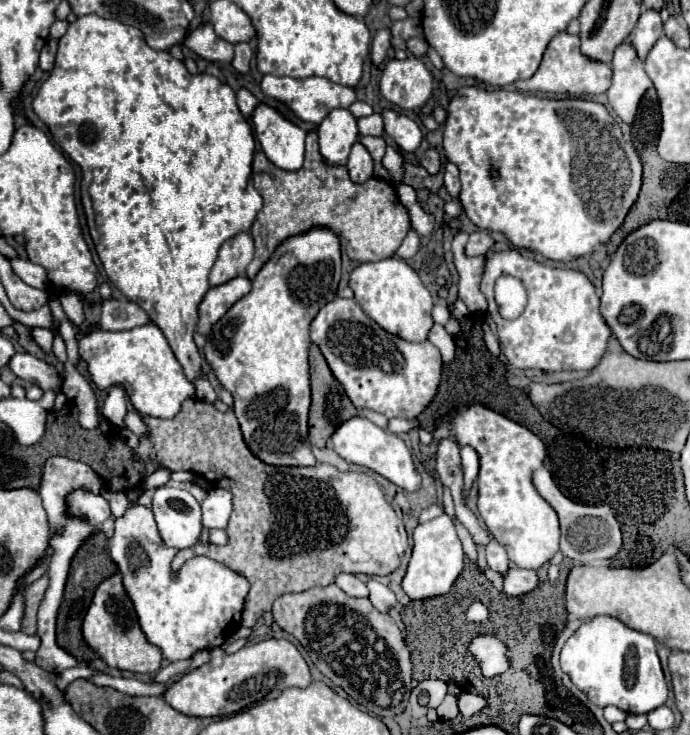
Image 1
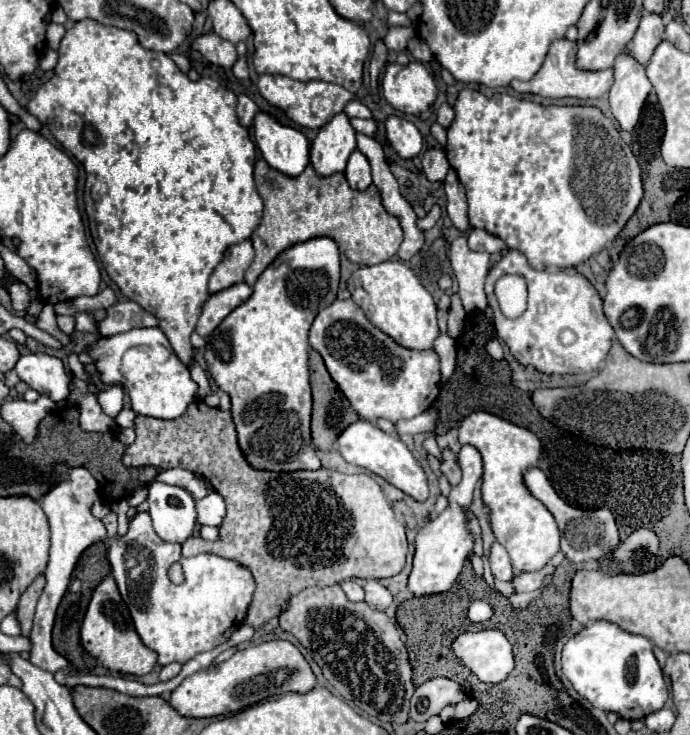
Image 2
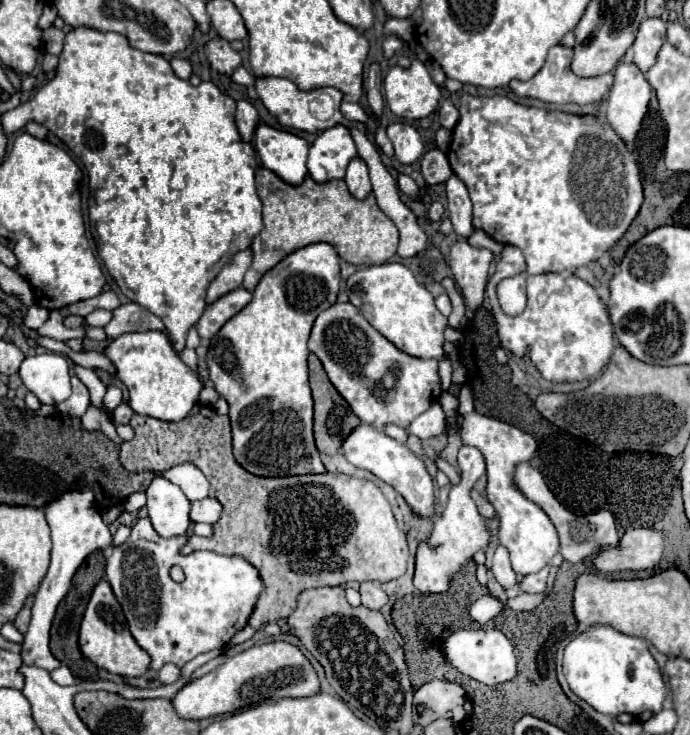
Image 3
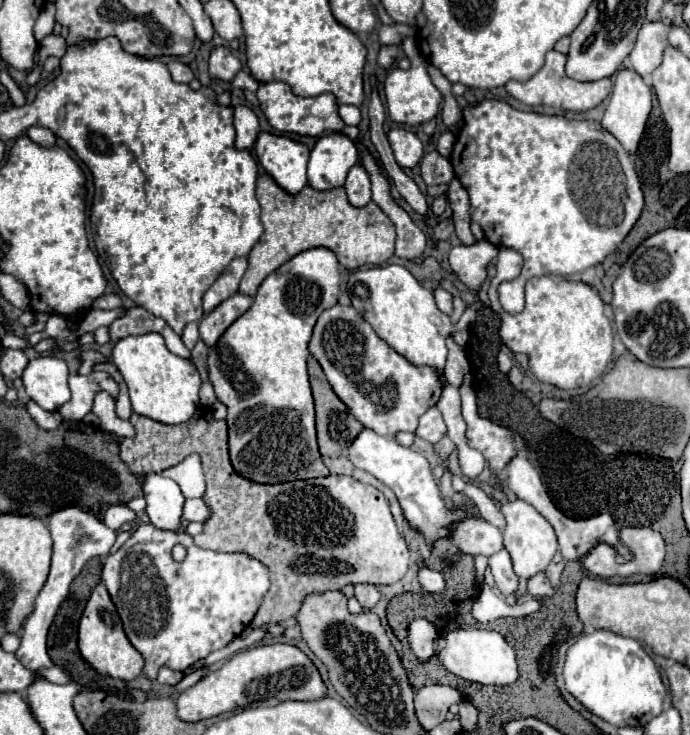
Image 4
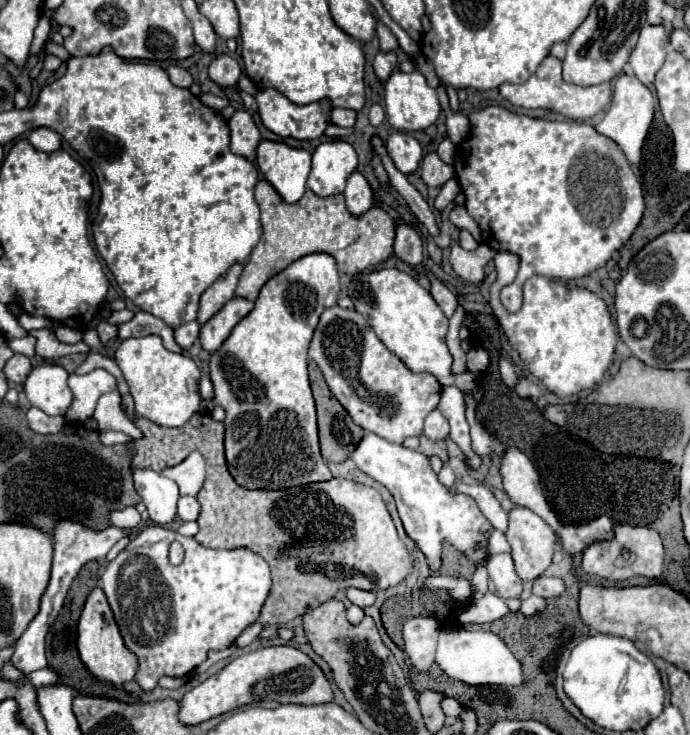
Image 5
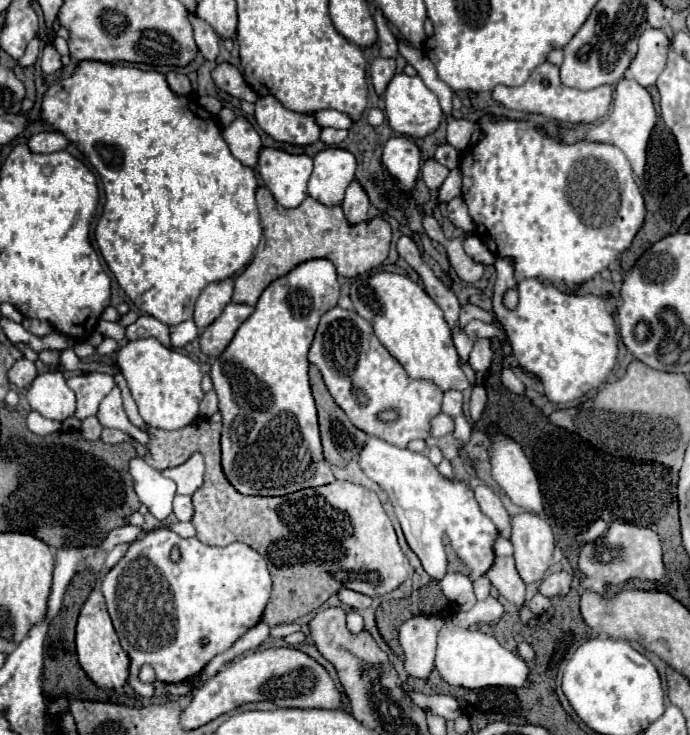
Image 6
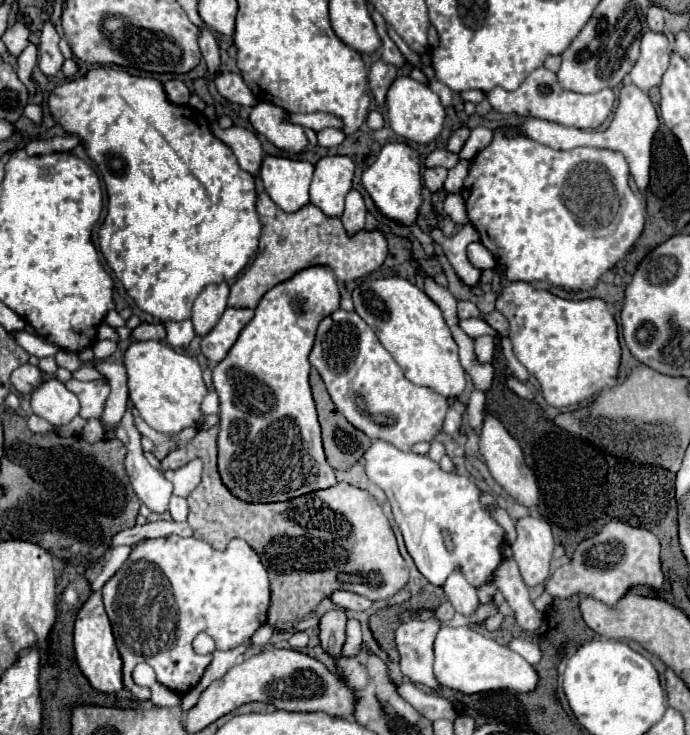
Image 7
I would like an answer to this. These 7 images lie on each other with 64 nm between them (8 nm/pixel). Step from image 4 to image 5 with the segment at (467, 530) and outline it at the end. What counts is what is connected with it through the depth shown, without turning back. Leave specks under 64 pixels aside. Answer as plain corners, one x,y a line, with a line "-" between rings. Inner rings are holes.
494,530
490,540
488,540
486,550
488,550
488,554
502,554
502,552
510,552
510,544
502,532

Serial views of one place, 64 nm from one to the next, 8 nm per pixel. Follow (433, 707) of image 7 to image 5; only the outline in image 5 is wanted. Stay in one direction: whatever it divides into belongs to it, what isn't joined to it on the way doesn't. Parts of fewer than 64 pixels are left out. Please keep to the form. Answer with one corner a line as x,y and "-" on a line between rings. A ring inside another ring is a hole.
444,698
442,702
440,702
440,706
442,706
442,712
446,714
446,716
454,716
454,718
458,718
458,714
460,714
460,704
454,700
454,698

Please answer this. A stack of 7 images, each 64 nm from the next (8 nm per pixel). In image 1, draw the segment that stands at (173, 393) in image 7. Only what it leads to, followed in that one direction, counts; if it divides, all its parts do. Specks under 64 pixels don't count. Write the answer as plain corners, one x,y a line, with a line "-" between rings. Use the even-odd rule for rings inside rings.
146,324
138,326
132,330
124,332
104,332
96,328
88,336
84,336
80,342
80,358
88,362
88,372
92,380
98,384
101,390
108,390
113,385
124,386
124,390
130,396
132,406
142,414
142,416
156,416
156,418
174,418
180,412
180,406
184,400
194,396
194,384
186,378
180,362
176,360
172,348
168,346
168,340
164,338
162,330
156,324

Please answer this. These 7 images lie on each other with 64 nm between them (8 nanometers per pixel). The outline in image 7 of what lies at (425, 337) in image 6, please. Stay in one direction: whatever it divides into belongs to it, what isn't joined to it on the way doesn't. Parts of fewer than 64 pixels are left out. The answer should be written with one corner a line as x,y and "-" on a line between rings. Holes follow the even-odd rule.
398,276
362,280
354,288
352,300
360,318
376,330
378,340
392,354
410,382
430,388
444,398
462,394
466,372
458,360
458,346
440,308
420,288

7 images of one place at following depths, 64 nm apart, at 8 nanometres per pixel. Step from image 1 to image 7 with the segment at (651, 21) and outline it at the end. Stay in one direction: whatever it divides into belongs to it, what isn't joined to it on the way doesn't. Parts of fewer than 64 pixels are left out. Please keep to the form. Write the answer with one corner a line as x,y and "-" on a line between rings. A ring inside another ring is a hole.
648,30
642,36
640,58
630,72
630,82
640,90
648,92
650,88
660,84
662,74
668,68
668,60
670,60
670,52
668,52
666,36

